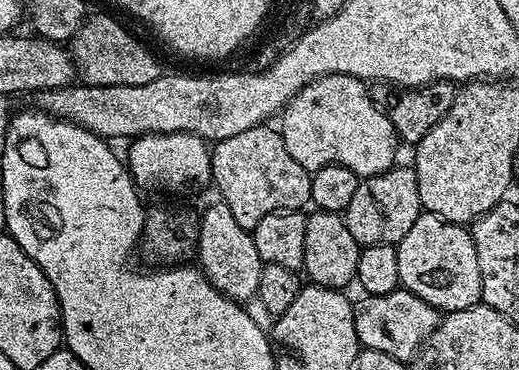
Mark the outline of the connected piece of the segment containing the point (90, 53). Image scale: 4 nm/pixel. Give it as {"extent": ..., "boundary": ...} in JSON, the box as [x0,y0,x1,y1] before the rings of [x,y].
{"extent":[69,16,161,86],"boundary":[[[95,16],[84,20],[79,32],[69,41],[69,51],[76,73],[86,83],[97,86],[145,86],[161,75],[155,56],[135,36],[130,36],[111,16]]]}

